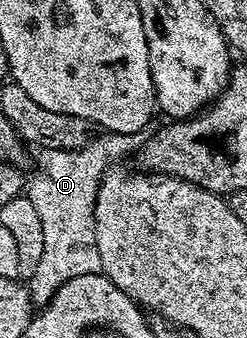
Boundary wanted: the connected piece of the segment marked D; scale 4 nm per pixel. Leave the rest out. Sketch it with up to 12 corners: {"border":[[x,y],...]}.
{"border":[[154,126],[44,149],[27,196],[44,254],[27,279],[45,307],[69,279],[102,272],[97,191]]}

